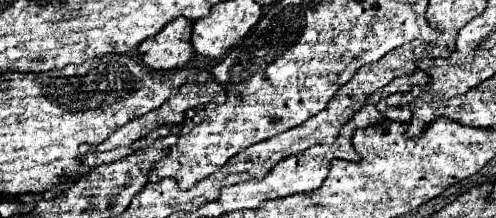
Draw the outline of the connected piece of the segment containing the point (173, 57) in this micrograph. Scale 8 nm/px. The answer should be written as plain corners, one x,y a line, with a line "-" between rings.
176,18
164,30
138,46
142,62
154,70
170,70
184,66
192,60
194,48
190,42
194,22
188,18

